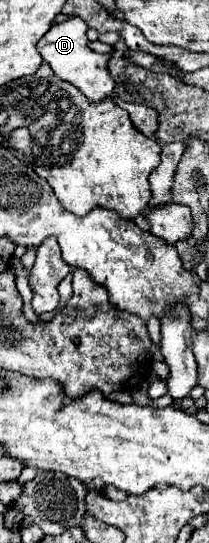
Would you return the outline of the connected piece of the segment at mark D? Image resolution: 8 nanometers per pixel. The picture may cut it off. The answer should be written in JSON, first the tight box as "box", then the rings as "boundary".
{"box":[37,17,115,103],"boundary":[[[71,17],[59,25],[53,25],[43,35],[43,39],[37,43],[37,51],[43,57],[43,61],[51,65],[53,73],[59,79],[75,85],[91,103],[99,103],[99,101],[111,97],[113,89],[115,89],[115,81],[107,71],[107,63],[111,57],[91,51],[87,47],[89,39],[85,33],[87,33],[87,23],[83,23],[83,19],[79,19],[79,17]]]}

